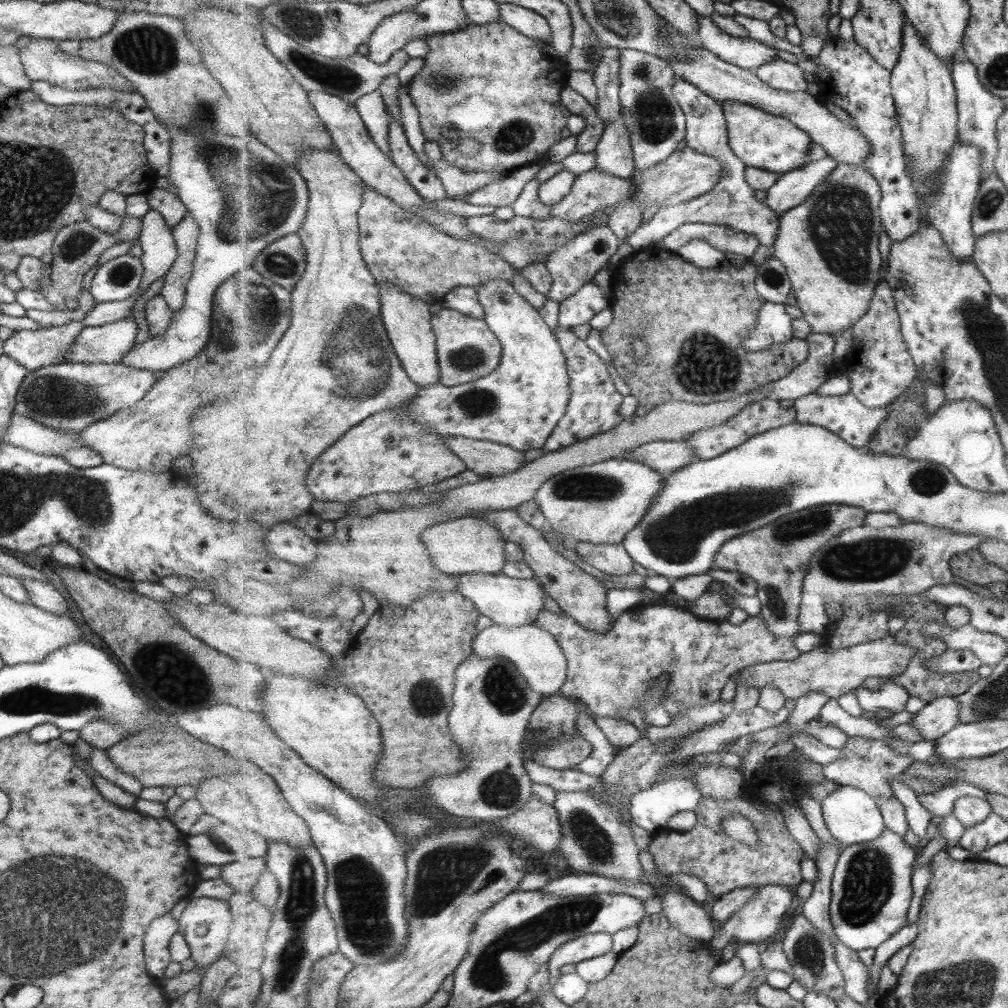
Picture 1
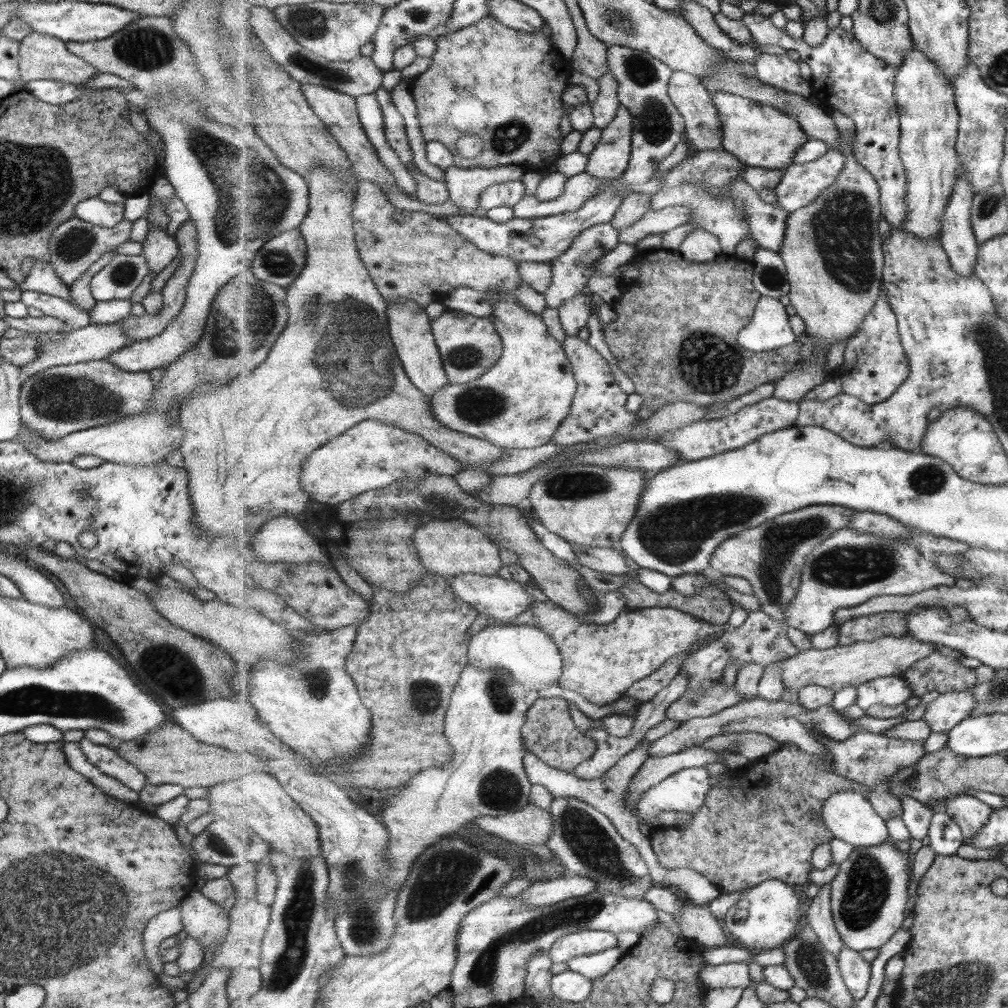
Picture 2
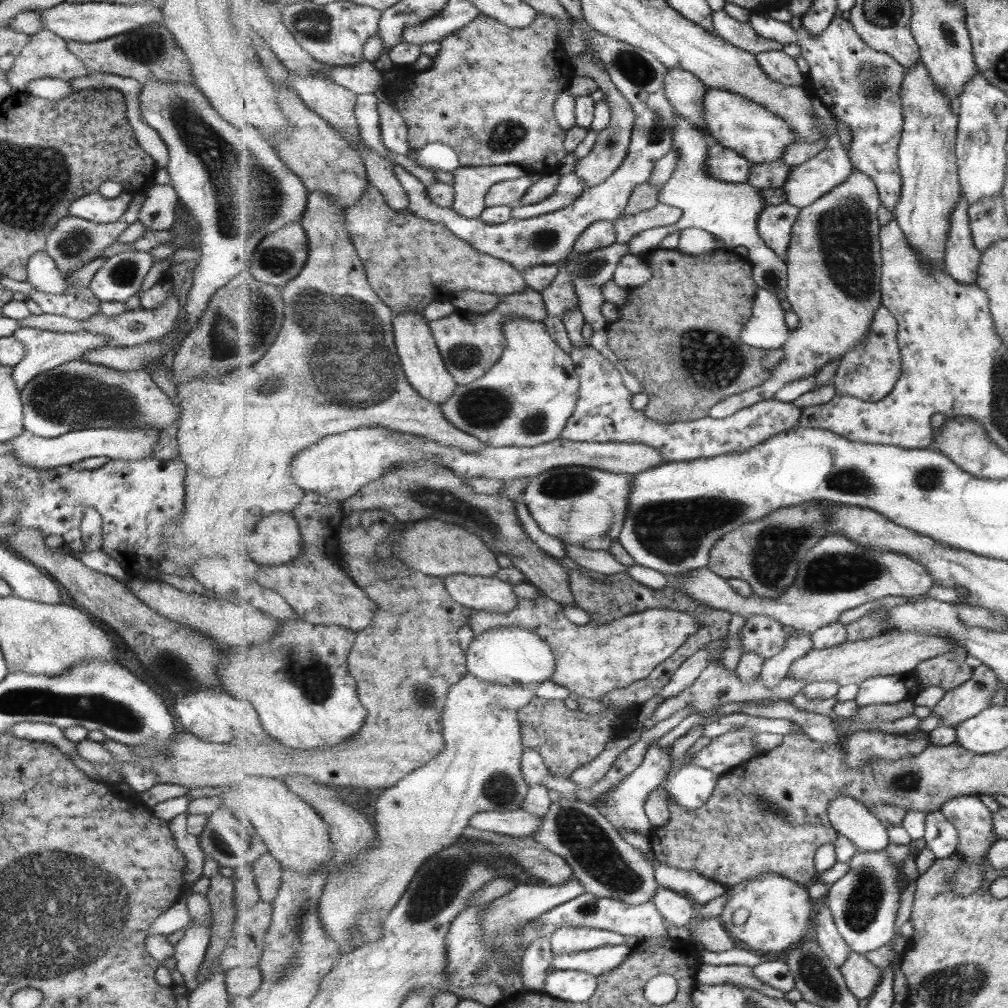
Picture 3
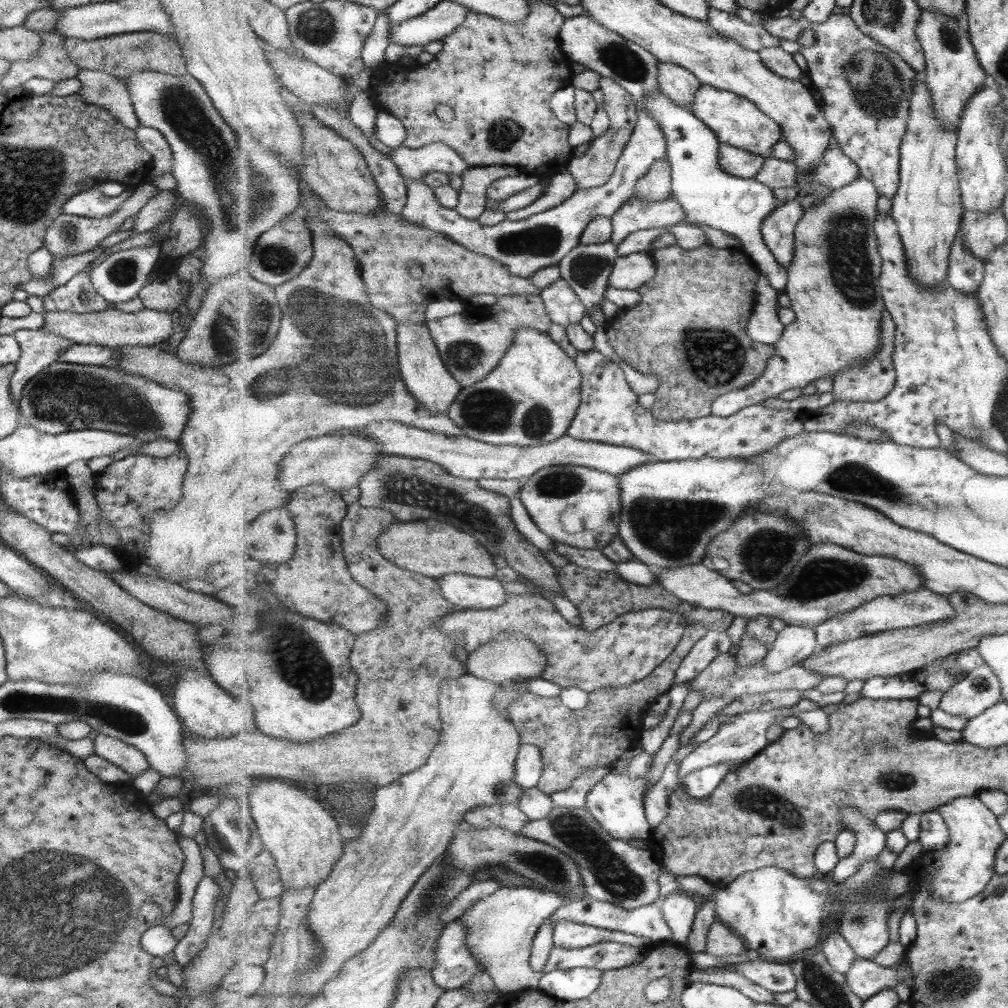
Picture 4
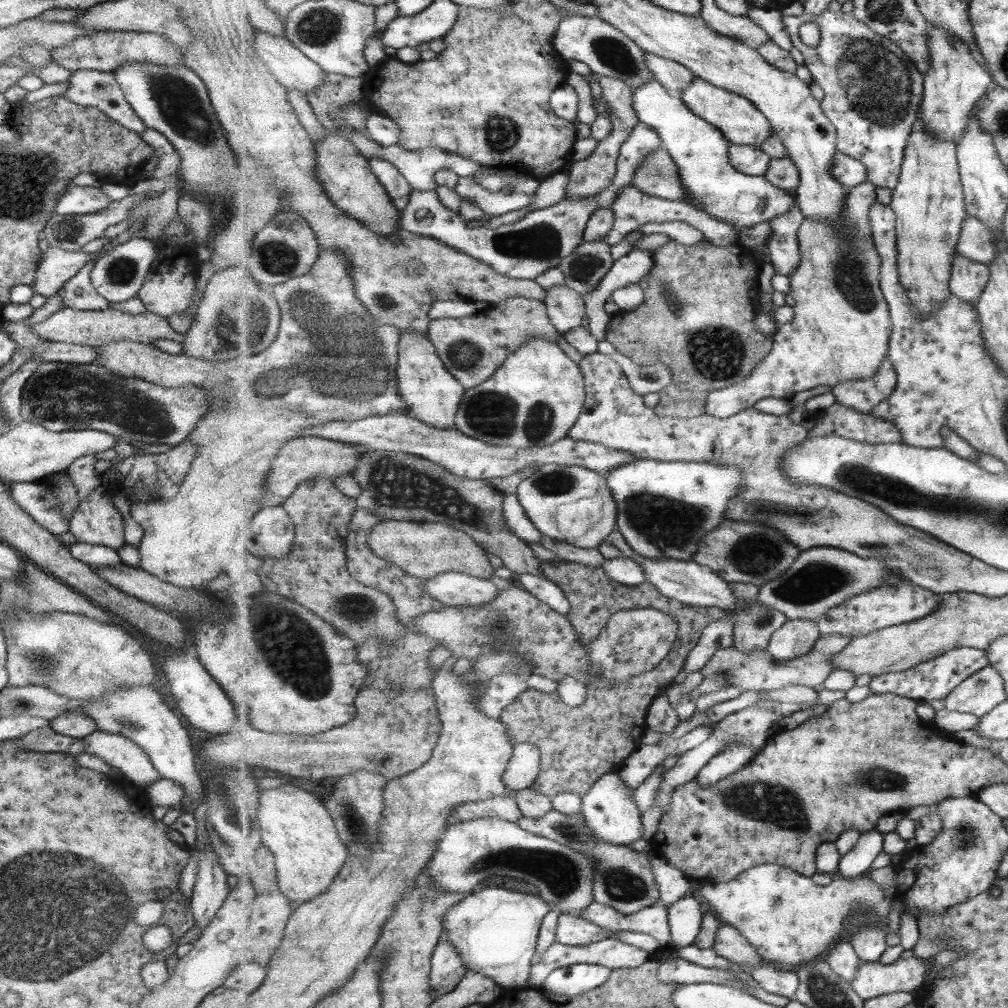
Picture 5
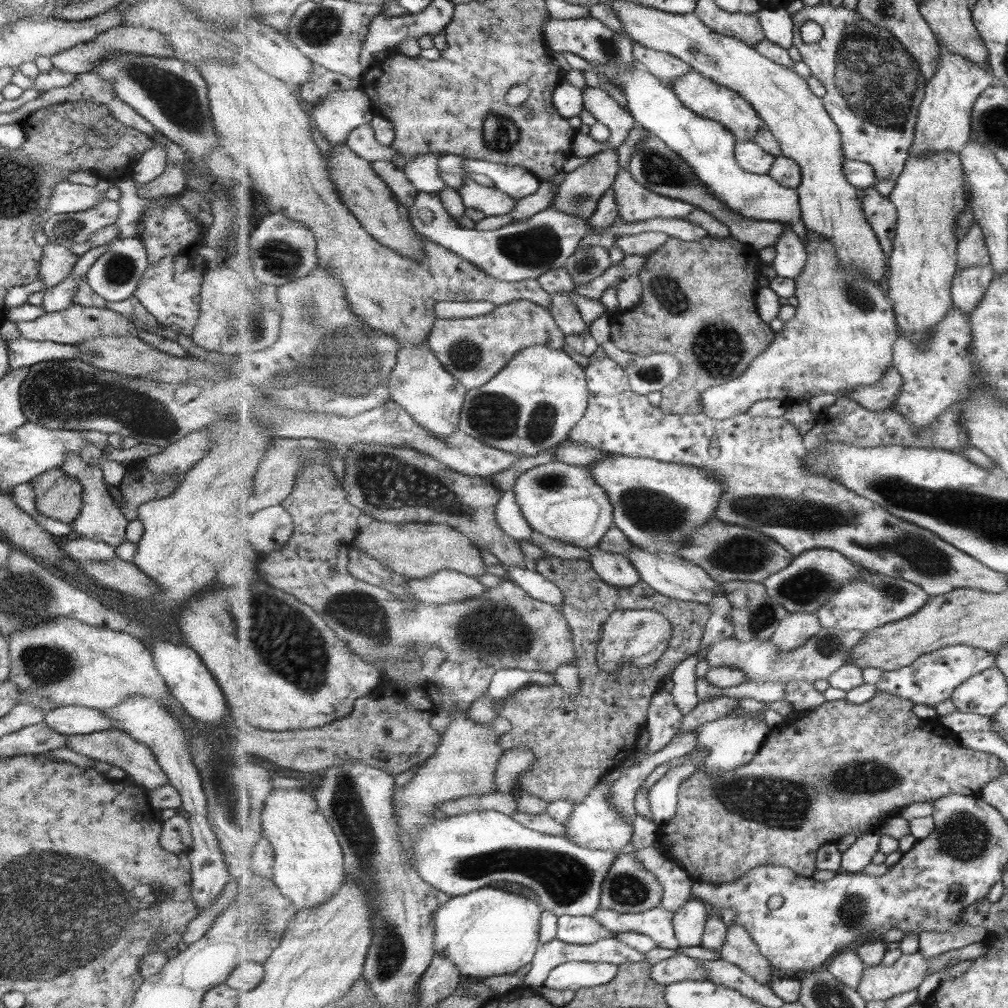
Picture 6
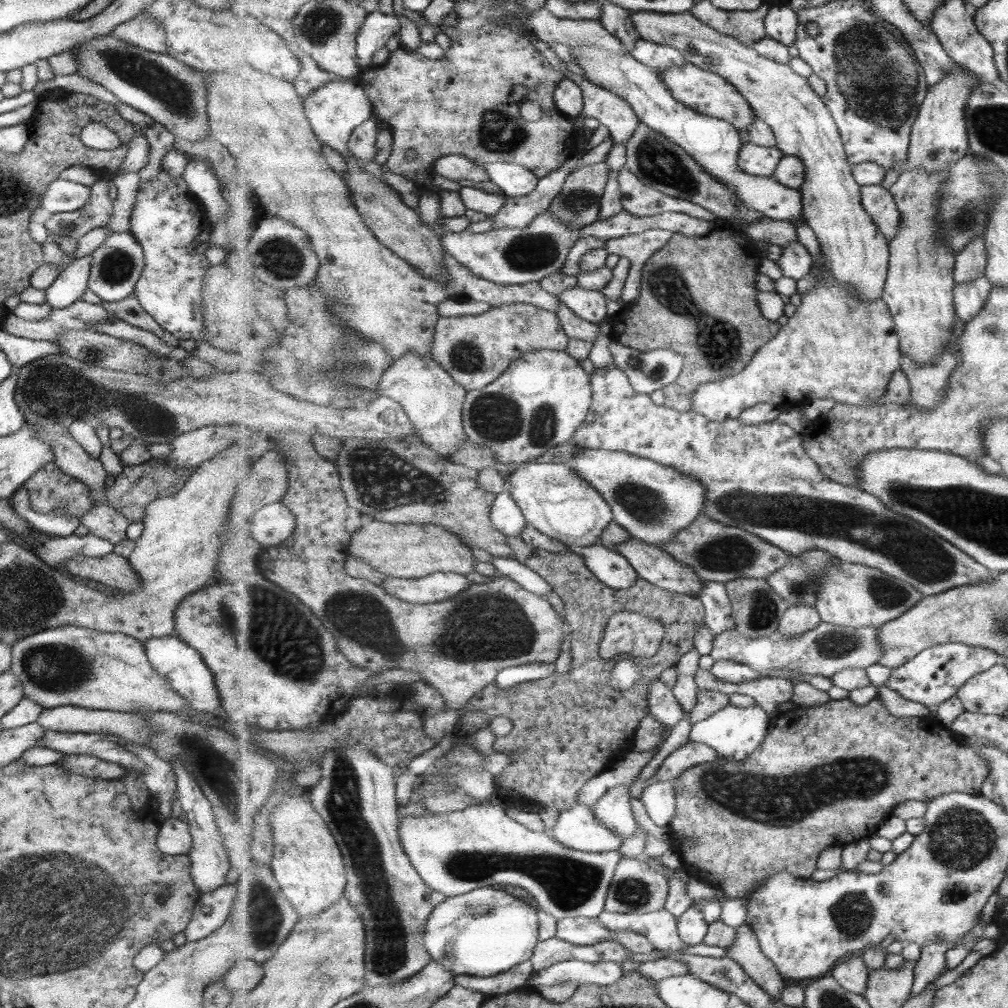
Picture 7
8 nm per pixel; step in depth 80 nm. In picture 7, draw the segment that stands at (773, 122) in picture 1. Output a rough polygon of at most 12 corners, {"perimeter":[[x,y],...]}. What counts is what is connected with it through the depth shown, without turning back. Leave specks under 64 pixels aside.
{"perimeter":[[686,63],[658,73],[685,106],[743,134],[756,112],[727,78]]}

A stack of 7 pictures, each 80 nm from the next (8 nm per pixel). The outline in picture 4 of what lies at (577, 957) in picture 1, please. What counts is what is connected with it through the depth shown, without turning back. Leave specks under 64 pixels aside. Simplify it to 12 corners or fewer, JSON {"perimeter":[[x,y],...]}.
{"perimeter":[[560,920],[555,947],[581,949],[609,942],[641,947],[651,938]]}

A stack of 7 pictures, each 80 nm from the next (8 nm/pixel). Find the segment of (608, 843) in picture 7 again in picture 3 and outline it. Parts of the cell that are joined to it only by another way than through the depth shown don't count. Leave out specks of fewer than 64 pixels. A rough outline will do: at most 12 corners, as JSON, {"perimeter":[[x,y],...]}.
{"perimeter":[[652,742],[642,765],[598,798],[617,832],[647,836],[648,796],[674,765]]}

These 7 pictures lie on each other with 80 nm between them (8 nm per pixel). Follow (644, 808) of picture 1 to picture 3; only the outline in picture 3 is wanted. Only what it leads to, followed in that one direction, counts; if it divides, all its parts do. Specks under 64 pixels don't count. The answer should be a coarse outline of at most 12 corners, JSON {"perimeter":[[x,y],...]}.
{"perimeter":[[685,765],[666,782],[669,803],[701,808],[719,777]]}

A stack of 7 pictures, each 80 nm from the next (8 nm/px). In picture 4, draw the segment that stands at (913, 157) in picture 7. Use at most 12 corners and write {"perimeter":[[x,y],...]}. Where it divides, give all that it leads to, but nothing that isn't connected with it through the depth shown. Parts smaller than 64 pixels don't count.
{"perimeter":[[923,9],[916,33],[938,119],[959,132],[992,83],[968,31]]}

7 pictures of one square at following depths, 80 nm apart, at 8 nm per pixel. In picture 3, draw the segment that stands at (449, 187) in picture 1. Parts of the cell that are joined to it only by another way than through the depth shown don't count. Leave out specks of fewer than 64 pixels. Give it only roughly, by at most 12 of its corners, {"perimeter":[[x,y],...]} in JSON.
{"perimeter":[[519,165],[461,166],[452,209],[479,218],[498,182],[528,175]]}

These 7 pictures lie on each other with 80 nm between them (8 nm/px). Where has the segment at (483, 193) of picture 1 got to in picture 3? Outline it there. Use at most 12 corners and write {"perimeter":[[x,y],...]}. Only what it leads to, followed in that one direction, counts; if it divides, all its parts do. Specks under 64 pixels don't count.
{"perimeter":[[531,175],[494,184],[486,205],[515,207],[535,180]]}

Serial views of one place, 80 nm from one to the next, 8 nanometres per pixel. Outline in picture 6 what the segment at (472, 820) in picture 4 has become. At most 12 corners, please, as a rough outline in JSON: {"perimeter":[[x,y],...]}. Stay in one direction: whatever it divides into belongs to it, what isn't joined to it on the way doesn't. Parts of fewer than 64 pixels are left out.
{"perimeter":[[513,793],[464,796],[437,808],[447,817],[497,810],[518,812]]}

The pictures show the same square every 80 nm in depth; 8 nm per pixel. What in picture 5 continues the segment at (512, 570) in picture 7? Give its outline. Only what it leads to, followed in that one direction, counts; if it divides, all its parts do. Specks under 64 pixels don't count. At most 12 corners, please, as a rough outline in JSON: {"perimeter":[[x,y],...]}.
{"perimeter":[[518,574],[519,586],[566,617],[571,604],[545,575]]}

